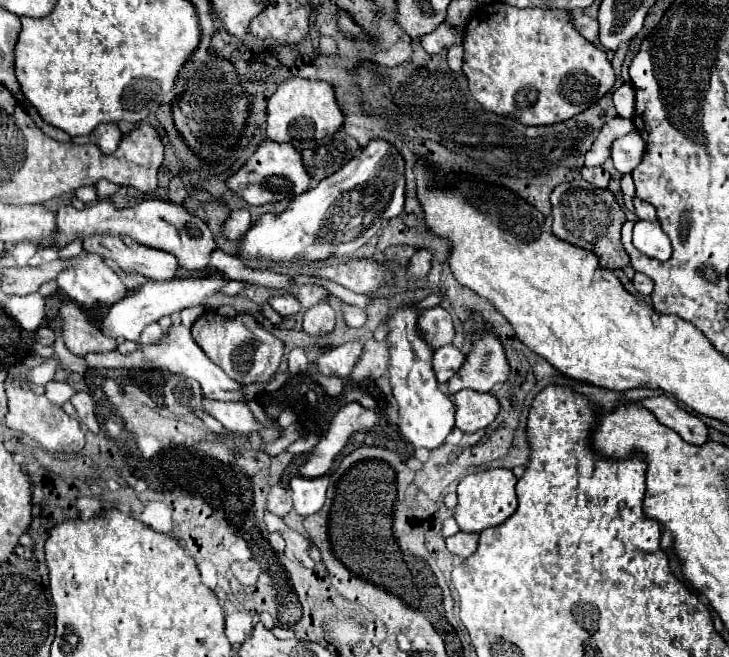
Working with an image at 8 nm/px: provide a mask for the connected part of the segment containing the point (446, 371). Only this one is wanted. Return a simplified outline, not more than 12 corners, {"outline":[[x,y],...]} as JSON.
{"outline":[[445,345],[433,355],[437,381],[447,383],[461,369],[465,351]]}

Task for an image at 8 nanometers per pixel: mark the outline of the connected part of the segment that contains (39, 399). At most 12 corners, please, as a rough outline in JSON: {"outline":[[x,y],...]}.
{"outline":[[5,385],[3,423],[55,453],[85,447],[77,419],[45,395]]}

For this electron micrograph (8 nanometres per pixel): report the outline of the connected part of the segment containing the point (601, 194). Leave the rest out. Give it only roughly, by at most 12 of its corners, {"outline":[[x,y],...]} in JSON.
{"outline":[[583,179],[555,187],[555,237],[621,269],[627,219],[609,191]]}

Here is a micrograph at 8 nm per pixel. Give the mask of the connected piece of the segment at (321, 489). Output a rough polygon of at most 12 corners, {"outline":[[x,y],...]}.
{"outline":[[329,477],[289,481],[293,507],[307,517],[325,503]]}

